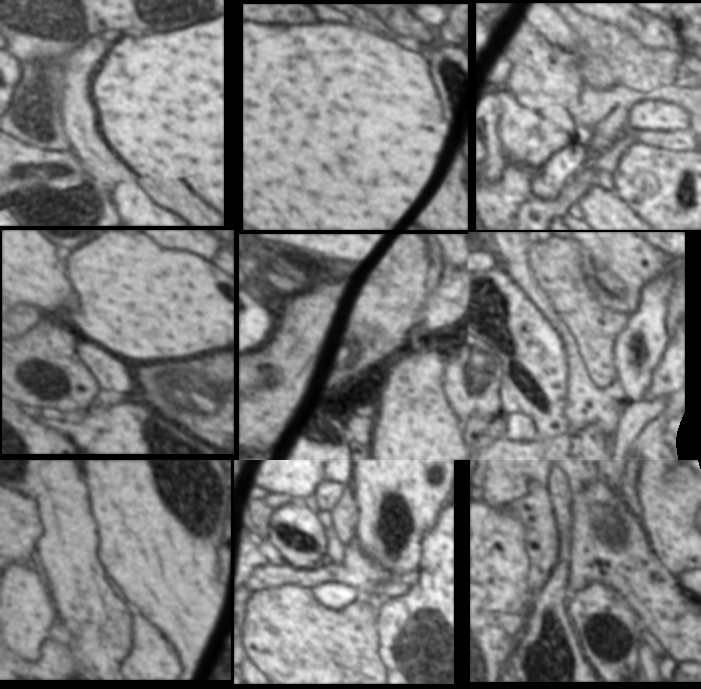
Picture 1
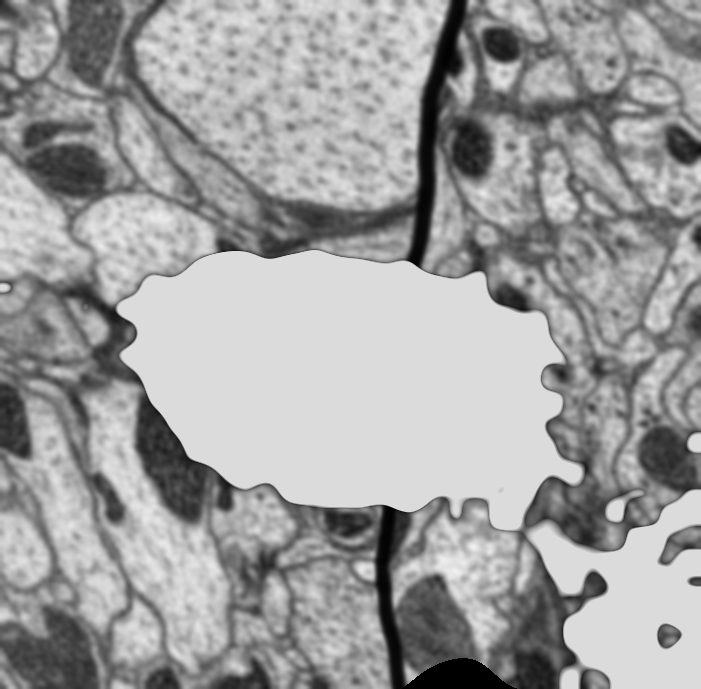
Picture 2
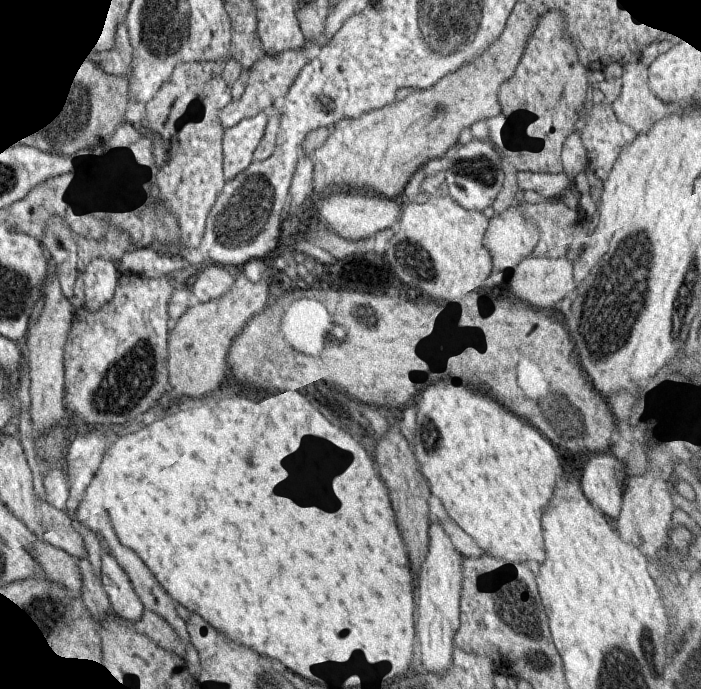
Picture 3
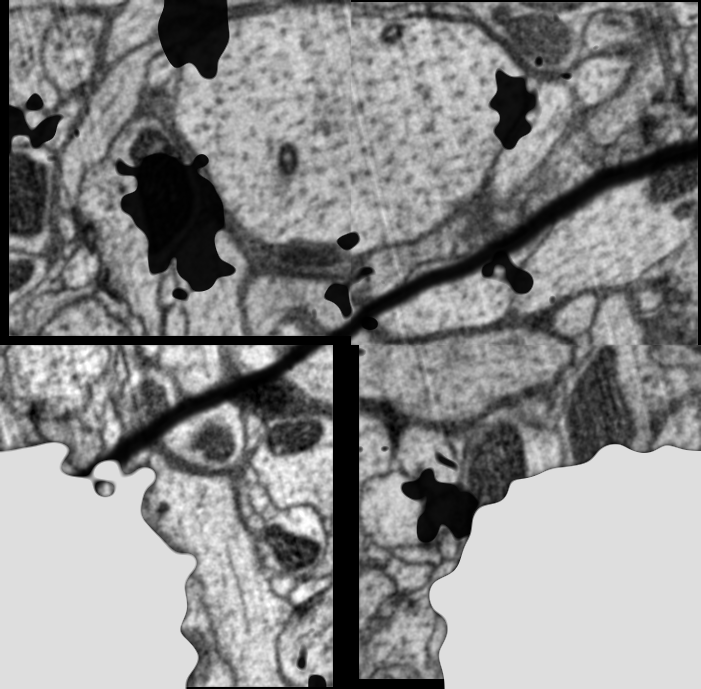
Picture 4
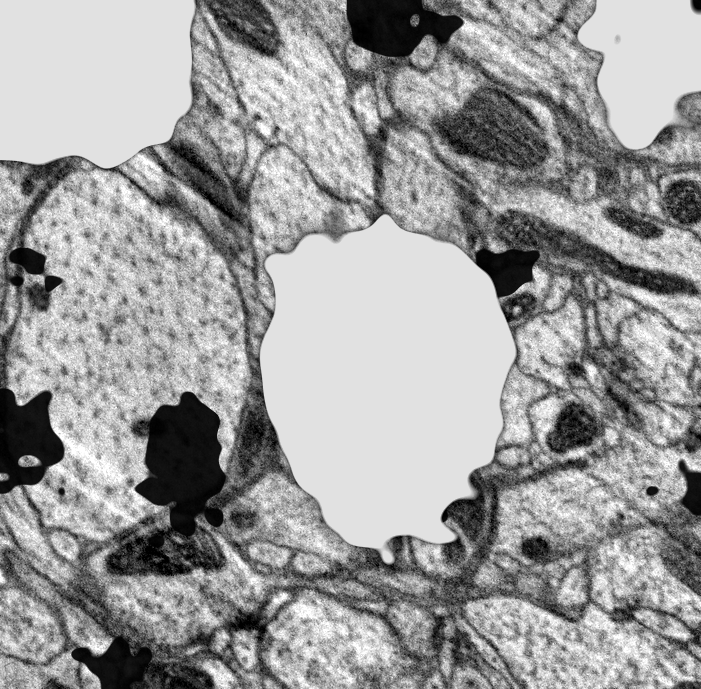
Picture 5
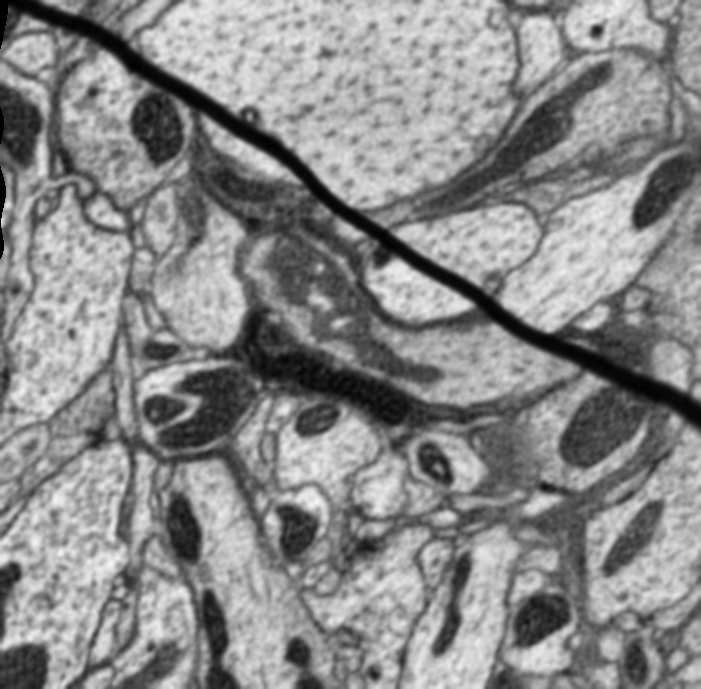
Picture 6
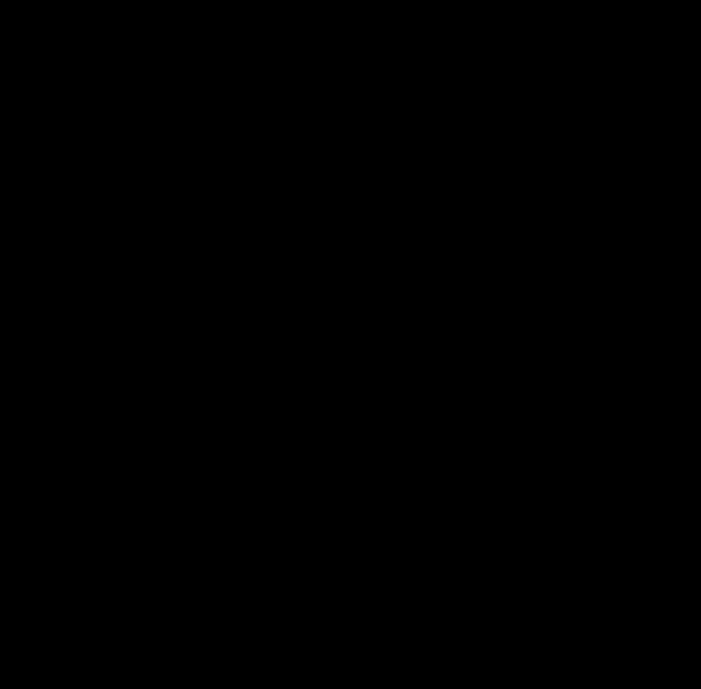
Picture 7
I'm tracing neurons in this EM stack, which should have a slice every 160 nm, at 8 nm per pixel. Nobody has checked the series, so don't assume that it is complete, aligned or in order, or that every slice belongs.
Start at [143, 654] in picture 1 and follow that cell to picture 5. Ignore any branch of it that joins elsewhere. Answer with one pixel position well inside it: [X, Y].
[694, 202]

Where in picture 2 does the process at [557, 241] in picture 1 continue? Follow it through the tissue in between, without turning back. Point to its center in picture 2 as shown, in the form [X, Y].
[612, 263]

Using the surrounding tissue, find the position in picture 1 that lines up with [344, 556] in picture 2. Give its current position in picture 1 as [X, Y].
[313, 584]

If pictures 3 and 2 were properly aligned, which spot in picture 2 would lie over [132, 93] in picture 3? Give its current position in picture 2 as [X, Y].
[662, 385]

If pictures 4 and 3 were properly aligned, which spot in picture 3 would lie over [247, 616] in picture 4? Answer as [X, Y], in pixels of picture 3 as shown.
[471, 73]

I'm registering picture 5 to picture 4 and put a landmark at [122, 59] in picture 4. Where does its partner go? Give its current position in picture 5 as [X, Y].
[43, 569]

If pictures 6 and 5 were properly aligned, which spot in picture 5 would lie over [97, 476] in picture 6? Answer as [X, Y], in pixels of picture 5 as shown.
[515, 637]

